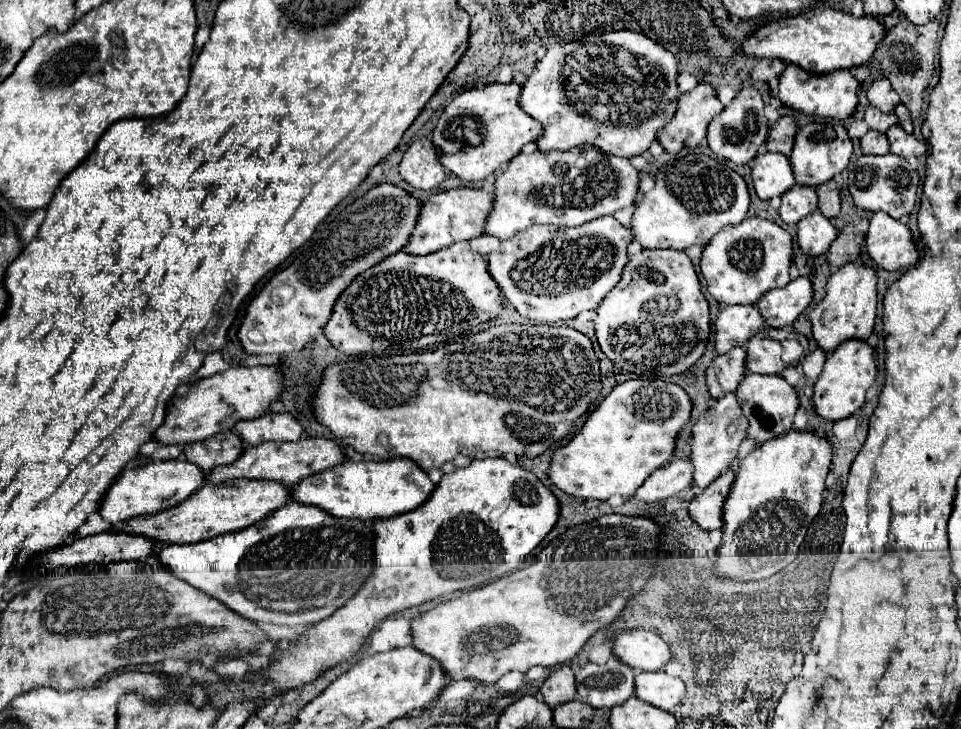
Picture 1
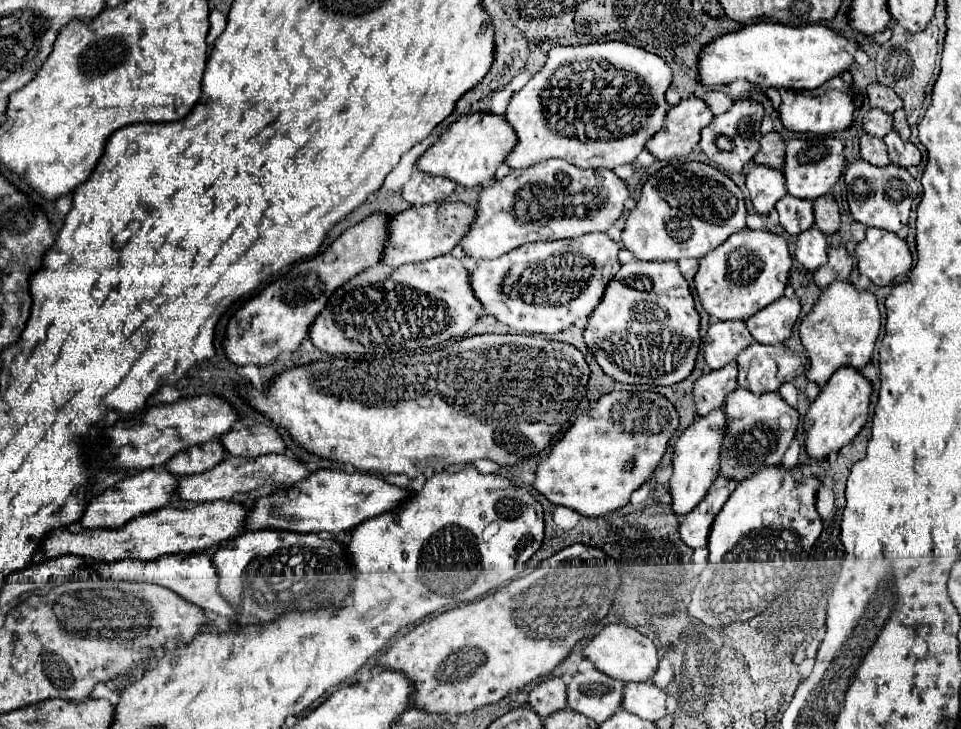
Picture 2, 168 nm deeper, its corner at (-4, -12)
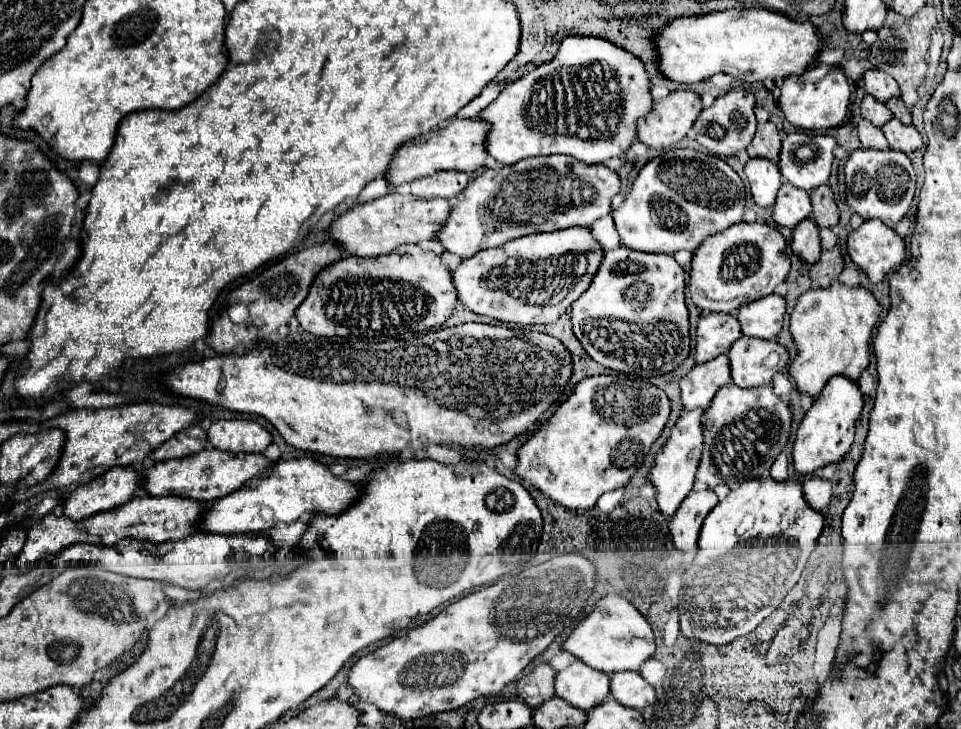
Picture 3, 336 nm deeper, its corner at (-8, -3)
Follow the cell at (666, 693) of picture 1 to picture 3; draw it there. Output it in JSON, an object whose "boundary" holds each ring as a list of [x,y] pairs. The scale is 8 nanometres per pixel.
{"boundary":[[[618,671],[610,675],[612,697],[626,707],[642,709],[656,701],[656,691],[650,687],[638,671]]]}

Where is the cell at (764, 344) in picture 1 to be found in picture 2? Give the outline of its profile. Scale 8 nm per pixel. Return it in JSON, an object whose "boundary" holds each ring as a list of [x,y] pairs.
{"boundary":[[[752,344],[740,356],[736,358],[738,362],[738,384],[756,392],[774,392],[780,388],[782,380],[778,376],[778,364],[770,354],[770,346],[764,344]]]}

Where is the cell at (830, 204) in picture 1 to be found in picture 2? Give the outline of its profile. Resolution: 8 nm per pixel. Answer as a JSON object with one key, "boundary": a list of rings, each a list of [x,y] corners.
{"boundary":[[[826,194],[814,200],[814,218],[816,218],[816,226],[824,234],[834,234],[838,230],[840,212],[838,212],[838,204],[832,194]]]}

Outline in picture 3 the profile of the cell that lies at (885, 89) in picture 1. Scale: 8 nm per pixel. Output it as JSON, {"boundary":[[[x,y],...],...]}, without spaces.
{"boundary":[[[870,69],[862,77],[864,77],[864,89],[866,89],[866,93],[872,95],[872,97],[876,97],[878,101],[884,103],[884,101],[888,101],[892,97],[900,97],[898,83],[894,81],[892,75],[886,75],[880,69]]]}

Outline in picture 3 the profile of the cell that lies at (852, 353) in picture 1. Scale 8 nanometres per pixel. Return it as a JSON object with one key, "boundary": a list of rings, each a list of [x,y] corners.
{"boundary":[[[846,377],[830,379],[830,383],[826,383],[822,395],[818,395],[818,399],[812,403],[810,411],[804,415],[796,431],[796,441],[792,447],[794,471],[798,475],[808,475],[820,467],[840,463],[854,441],[854,423],[860,417],[862,407],[864,401],[856,383]]]}

